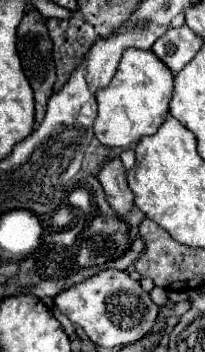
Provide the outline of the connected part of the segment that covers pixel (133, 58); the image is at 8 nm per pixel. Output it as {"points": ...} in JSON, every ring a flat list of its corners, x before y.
{"points":[[128,48,122,54,118,70,112,82,96,92,98,118,94,122,94,134,104,146,132,148,142,136,154,134,168,112,172,98,174,74,160,64,160,60,150,50]]}

